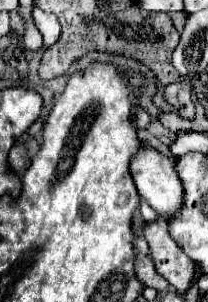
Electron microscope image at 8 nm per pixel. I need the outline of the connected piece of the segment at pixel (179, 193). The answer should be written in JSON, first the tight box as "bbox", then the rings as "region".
{"bbox":[129,146,183,216],"region":[[[145,146],[129,164],[139,196],[161,216],[171,216],[183,206],[183,186],[175,164],[165,154]]]}

